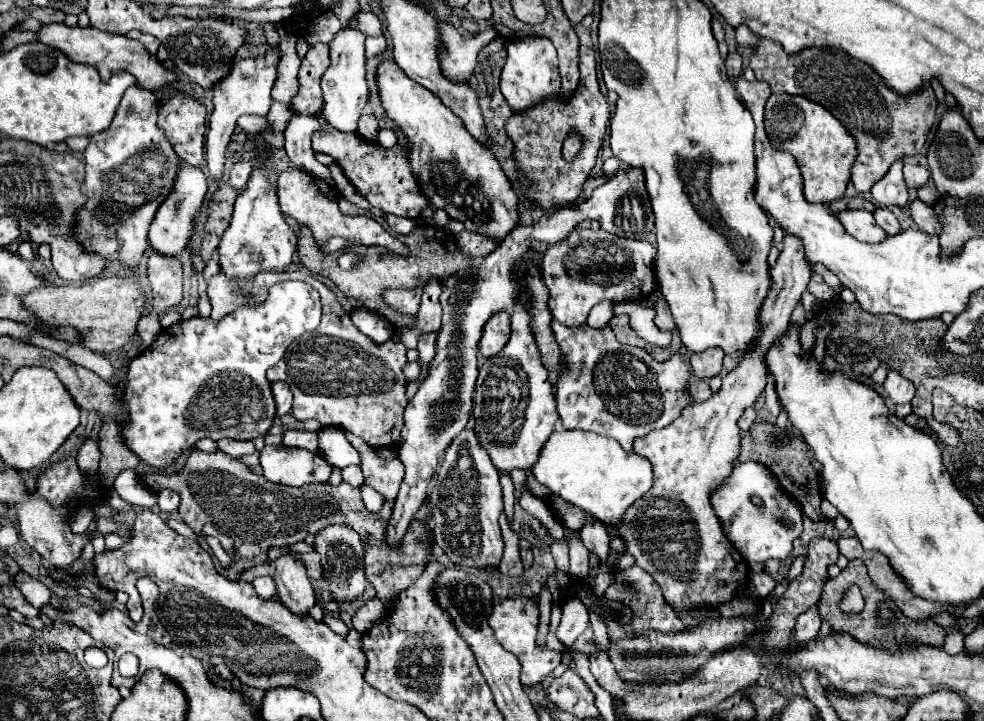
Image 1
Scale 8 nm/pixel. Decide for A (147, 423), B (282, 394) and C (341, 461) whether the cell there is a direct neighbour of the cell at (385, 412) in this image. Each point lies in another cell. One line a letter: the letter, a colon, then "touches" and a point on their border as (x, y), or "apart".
A: touches (321, 310)
B: touches (289, 389)
C: touches (334, 426)

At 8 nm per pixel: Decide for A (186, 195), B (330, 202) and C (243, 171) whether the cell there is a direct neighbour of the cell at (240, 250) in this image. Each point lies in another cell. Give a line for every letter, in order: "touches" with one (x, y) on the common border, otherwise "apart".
A: apart
B: touches (278, 200)
C: touches (247, 180)

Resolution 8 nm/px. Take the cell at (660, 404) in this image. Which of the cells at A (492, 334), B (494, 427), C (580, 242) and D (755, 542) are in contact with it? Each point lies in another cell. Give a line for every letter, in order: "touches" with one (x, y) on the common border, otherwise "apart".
A: apart
B: touches (556, 401)
C: touches (566, 325)
D: apart

